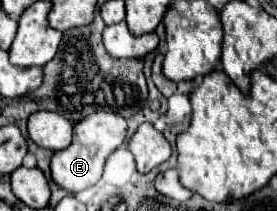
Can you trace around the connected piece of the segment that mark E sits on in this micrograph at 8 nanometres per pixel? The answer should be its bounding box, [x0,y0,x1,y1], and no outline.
[51,112,127,192]

